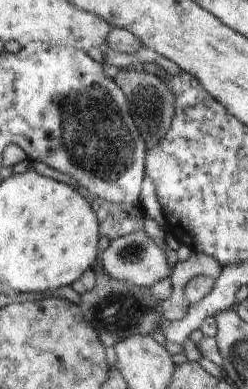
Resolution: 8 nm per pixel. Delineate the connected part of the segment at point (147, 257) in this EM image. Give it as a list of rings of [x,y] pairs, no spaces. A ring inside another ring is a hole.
[[[144,229],[133,231],[110,241],[108,247],[102,252],[102,265],[106,273],[114,280],[130,282],[145,288],[149,288],[168,277],[174,269],[168,264],[165,253],[148,236]]]

